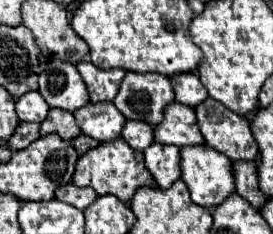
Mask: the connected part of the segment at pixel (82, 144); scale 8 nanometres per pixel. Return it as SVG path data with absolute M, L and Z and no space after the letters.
M81 133L77 139L73 139L71 143L73 143L73 147L77 149L77 153L79 153L79 155L83 155L87 149L91 149L91 147L97 147L97 145L99 145L95 139L91 139L91 137L83 135L83 133Z

